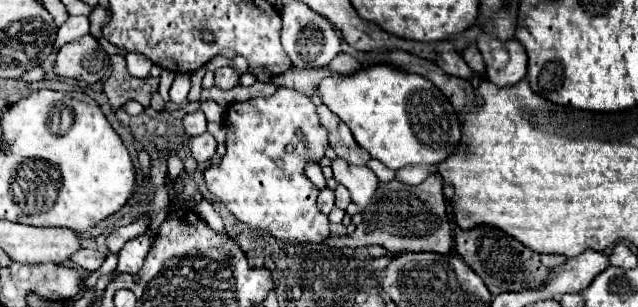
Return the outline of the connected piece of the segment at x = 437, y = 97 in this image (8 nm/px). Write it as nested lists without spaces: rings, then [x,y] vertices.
[[[375,64],[349,76],[329,76],[319,84],[319,96],[349,126],[357,144],[391,170],[409,164],[439,164],[461,142],[461,126],[451,102],[419,74]]]

